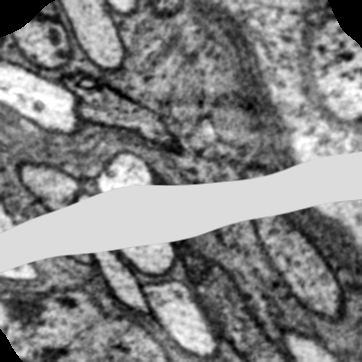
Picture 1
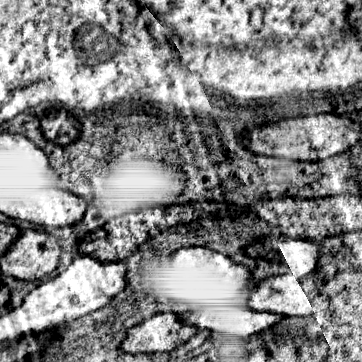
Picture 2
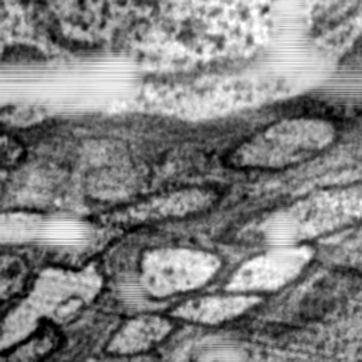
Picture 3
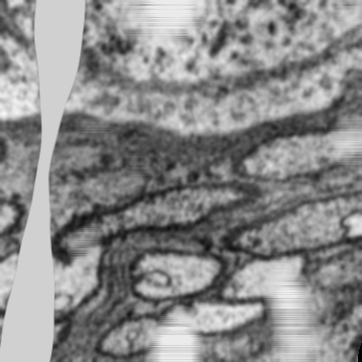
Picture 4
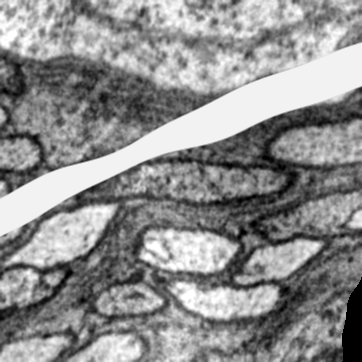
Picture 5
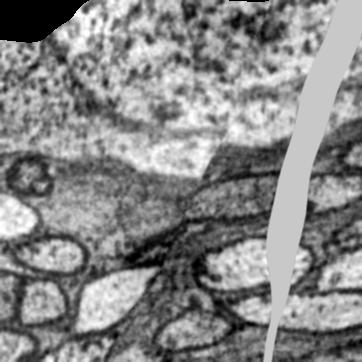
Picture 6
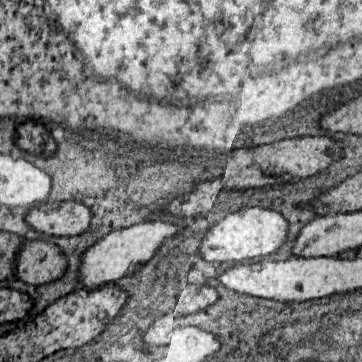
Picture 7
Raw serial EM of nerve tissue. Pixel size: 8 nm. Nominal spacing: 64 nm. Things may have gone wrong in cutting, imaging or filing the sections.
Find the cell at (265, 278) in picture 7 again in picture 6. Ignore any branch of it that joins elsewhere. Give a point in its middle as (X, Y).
(334, 312)

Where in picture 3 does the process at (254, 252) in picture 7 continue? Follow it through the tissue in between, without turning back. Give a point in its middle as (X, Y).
(165, 271)

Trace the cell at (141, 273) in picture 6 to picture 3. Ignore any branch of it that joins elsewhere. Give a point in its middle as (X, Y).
(61, 294)

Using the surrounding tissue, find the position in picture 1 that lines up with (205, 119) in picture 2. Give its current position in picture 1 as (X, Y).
(260, 104)

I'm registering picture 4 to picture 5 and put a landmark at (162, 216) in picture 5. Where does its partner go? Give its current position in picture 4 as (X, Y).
(162, 245)

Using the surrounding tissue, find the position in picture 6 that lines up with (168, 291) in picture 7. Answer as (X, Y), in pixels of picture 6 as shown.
(190, 293)

